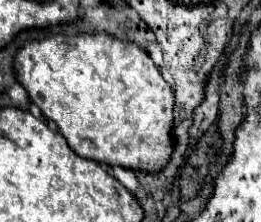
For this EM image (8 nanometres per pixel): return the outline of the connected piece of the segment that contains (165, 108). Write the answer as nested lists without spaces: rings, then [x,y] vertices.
[[[100,32],[82,36],[48,34],[40,42],[28,42],[18,52],[16,72],[30,100],[48,120],[56,122],[58,132],[78,156],[98,164],[122,166],[148,174],[164,170],[170,162],[174,154],[174,142],[170,138],[174,126],[174,92],[142,48]]]

